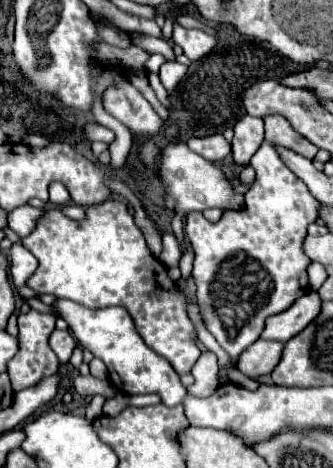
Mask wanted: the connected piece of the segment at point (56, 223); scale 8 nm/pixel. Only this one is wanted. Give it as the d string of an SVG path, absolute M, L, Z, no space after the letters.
M105 200L85 210L83 220L71 220L61 214L61 210L51 208L37 220L35 230L23 238L23 246L39 260L39 268L27 280L27 286L39 294L53 294L57 298L67 298L87 308L107 308L107 306L123 306L135 324L135 330L145 340L149 348L153 348L159 356L171 362L175 372L189 374L193 364L199 358L199 348L193 342L195 328L185 312L185 302L175 286L169 280L165 266L151 254L147 248L145 236L129 214L127 206L119 200Z

